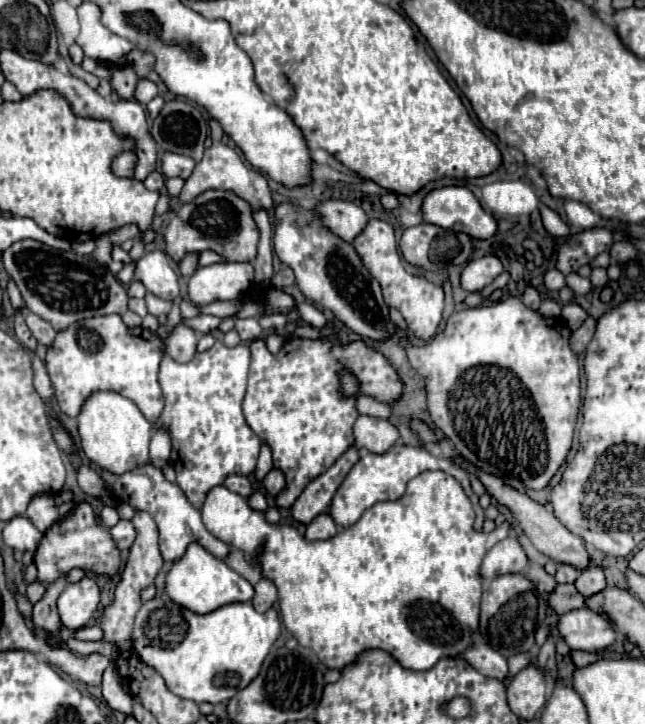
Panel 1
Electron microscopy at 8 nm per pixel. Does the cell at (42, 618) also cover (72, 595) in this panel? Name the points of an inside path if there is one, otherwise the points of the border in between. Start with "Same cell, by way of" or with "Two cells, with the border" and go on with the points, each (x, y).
Two cells, with the border (62, 625), (58, 613), (57, 600), (59, 599), (59, 596), (61, 596), (61, 594), (63, 593), (63, 590), (66, 588), (66, 585), (68, 583)

